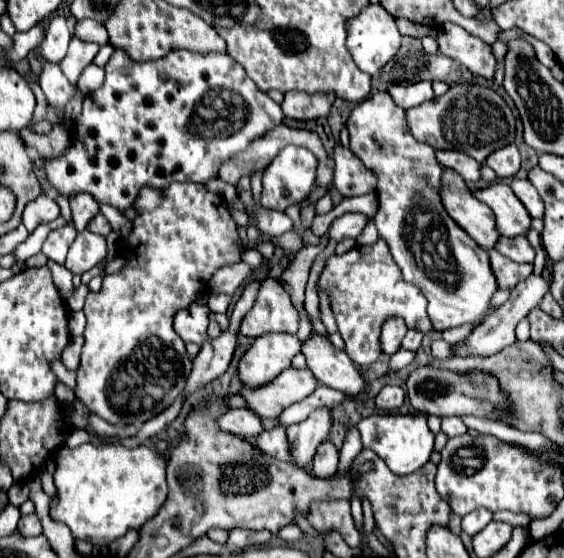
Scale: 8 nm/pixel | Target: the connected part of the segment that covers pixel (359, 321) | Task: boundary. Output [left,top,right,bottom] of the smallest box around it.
[319,238,433,366]

